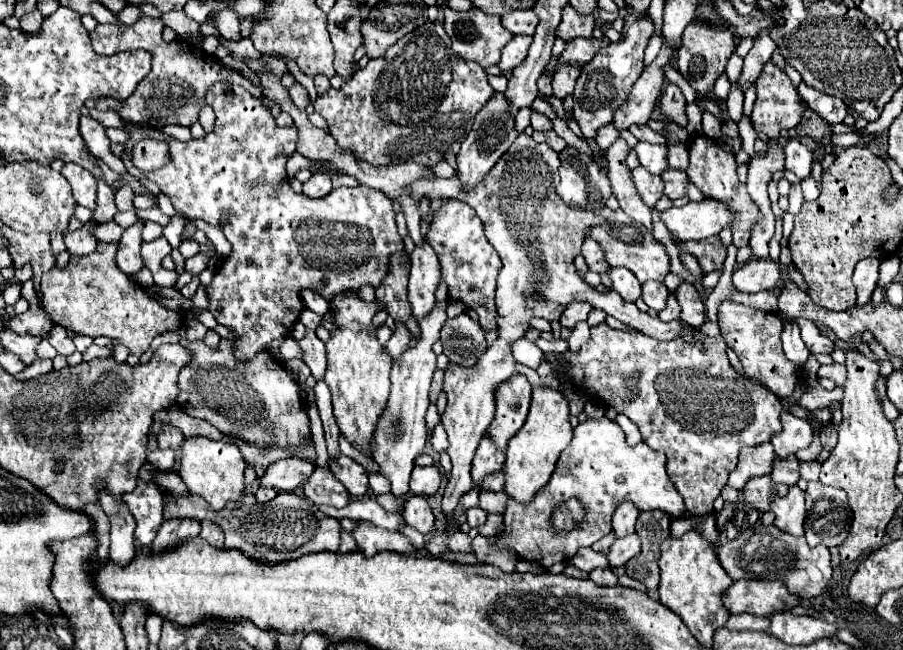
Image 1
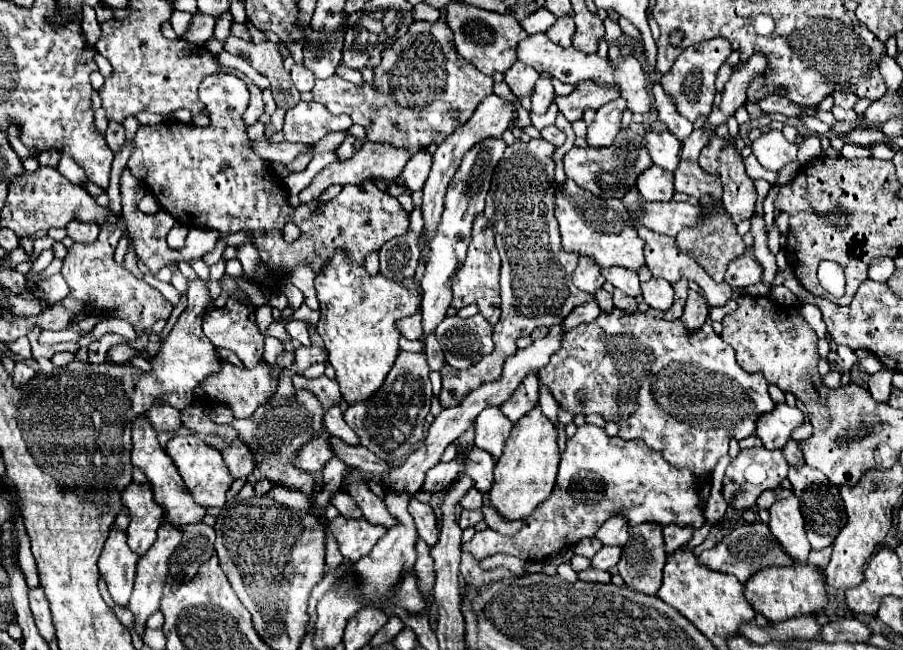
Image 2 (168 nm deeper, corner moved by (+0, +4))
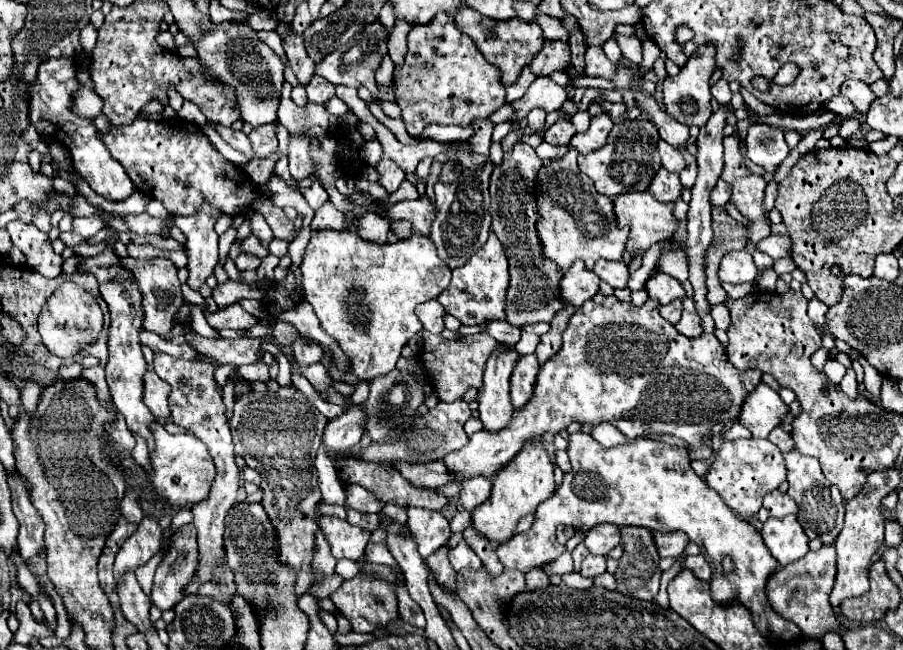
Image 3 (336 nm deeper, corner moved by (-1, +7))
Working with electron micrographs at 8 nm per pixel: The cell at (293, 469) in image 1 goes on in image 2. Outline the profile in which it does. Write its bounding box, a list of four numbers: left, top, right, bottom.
[295,436,333,474]

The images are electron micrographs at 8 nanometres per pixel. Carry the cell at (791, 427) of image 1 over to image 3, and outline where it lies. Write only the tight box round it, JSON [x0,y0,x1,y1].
[740,383,788,439]

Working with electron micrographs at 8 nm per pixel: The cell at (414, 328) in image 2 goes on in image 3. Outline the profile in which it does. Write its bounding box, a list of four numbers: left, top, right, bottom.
[416,299,446,335]

